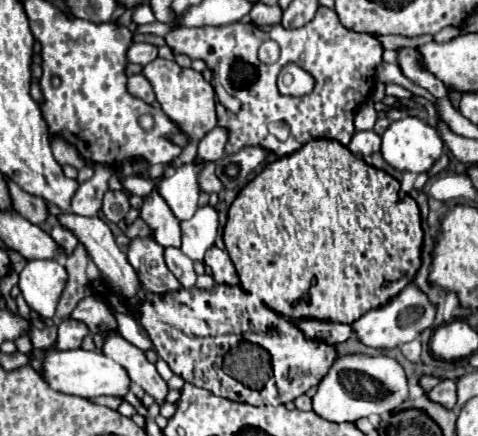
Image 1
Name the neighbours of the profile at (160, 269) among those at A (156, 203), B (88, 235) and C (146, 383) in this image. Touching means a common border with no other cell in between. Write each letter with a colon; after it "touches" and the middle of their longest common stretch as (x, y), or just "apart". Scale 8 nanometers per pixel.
A: touches (155, 242)
B: touches (134, 270)
C: apart

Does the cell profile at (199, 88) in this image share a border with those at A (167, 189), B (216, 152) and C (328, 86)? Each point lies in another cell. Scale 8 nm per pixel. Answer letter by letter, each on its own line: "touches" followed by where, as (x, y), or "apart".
A: touches (185, 162)
B: touches (200, 139)
C: touches (215, 102)

